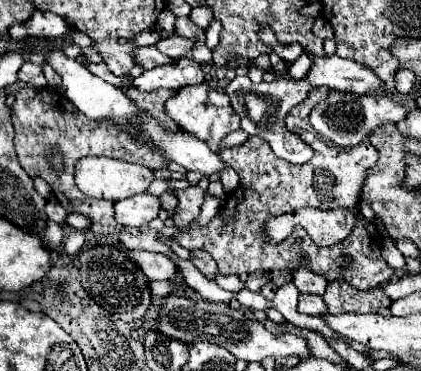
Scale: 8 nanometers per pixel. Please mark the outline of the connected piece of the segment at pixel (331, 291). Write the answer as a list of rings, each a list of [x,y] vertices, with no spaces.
[[[342,279],[328,281],[324,291],[324,301],[328,303],[330,315],[342,313],[376,313],[380,307],[390,307],[392,299],[382,289],[360,291]]]

